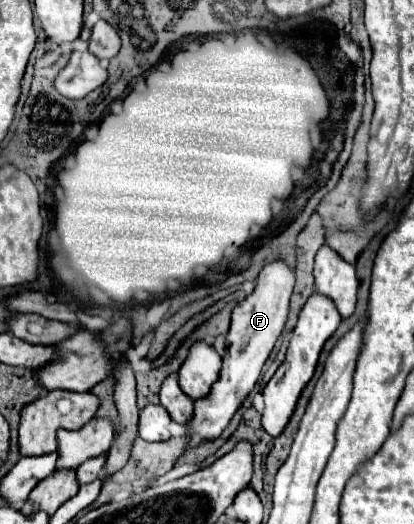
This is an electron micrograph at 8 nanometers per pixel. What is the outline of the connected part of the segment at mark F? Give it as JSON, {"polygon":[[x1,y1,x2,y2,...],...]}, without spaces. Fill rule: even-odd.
{"polygon":[[275,261,263,267,263,271,257,277,255,291,235,305,233,317,231,317,231,329,227,333,227,351,223,357,223,369,221,379,217,381,217,387,213,387,213,395,209,399,201,399,201,403,195,403,195,415,189,421,189,449,197,447,201,441,211,441,221,435,221,431,227,427,239,405,245,401,245,397,255,387,261,367,265,365,277,337,283,331,283,325,287,321,289,311,289,297,293,293,295,285,295,271,291,271,285,263]]}

